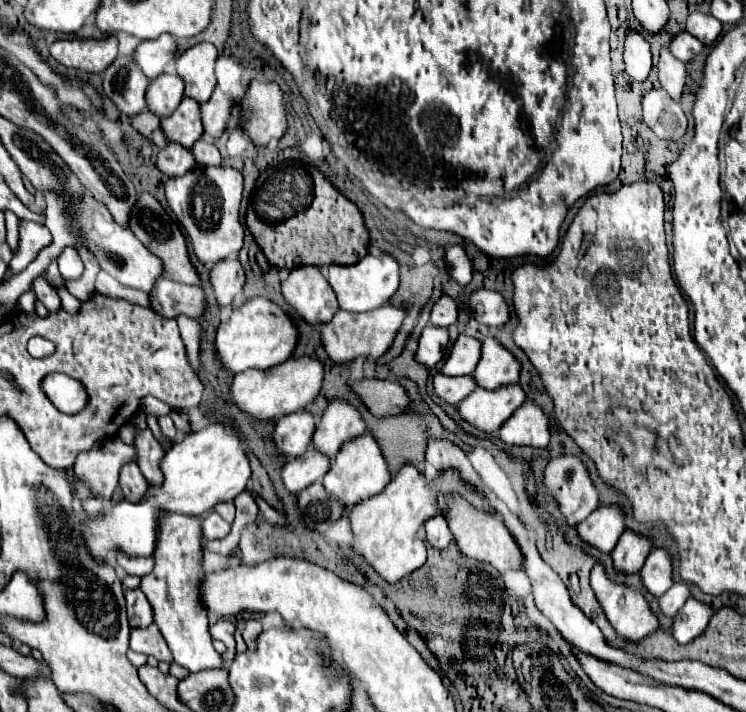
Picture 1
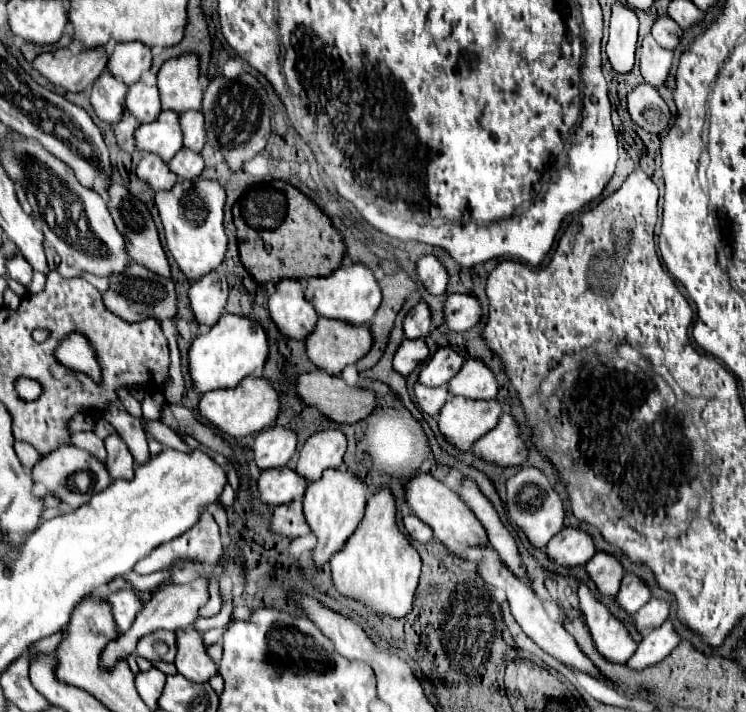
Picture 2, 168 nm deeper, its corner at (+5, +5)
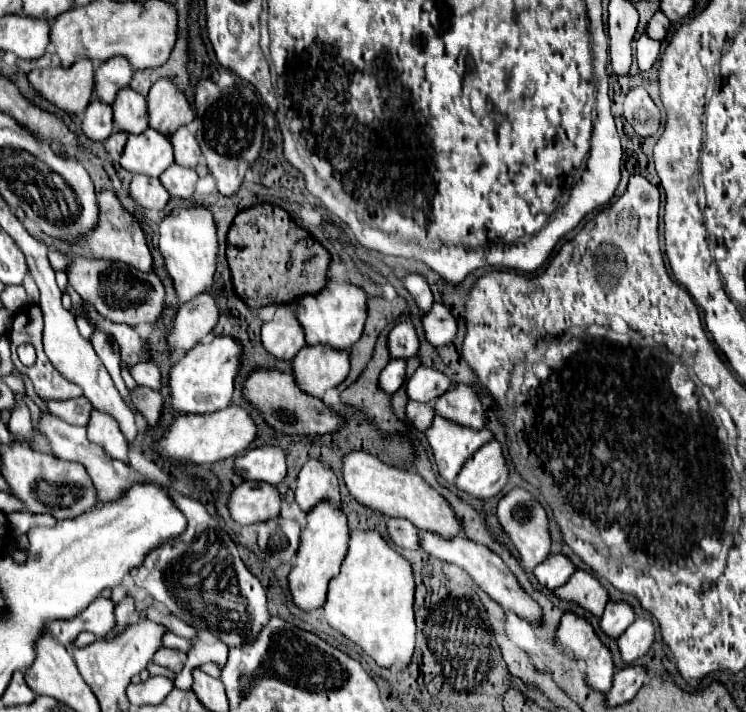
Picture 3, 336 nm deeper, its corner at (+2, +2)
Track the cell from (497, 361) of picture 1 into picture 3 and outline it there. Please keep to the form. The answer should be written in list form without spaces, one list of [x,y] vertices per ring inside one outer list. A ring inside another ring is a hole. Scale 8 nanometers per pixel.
[[[456,385],[454,389],[446,391],[434,401],[436,413],[450,421],[458,421],[462,425],[468,425],[472,429],[482,429],[486,425],[484,405],[470,385]]]

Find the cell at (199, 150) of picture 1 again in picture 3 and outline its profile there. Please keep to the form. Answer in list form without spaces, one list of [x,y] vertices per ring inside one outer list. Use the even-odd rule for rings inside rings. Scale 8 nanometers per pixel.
[[[174,163],[160,175],[160,181],[162,181],[162,185],[168,189],[168,193],[172,197],[188,199],[194,193],[198,173],[194,169],[190,169],[190,167],[182,167],[182,165]]]

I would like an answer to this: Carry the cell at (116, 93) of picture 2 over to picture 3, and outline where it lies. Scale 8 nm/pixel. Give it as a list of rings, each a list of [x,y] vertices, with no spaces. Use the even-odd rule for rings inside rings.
[[[94,97],[82,119],[82,131],[96,141],[104,141],[114,131],[114,109],[110,103]]]

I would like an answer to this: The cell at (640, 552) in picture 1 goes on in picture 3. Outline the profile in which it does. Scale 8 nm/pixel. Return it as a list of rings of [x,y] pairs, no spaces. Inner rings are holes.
[[[578,569],[568,579],[566,585],[556,589],[556,595],[580,603],[584,609],[592,611],[598,617],[604,613],[604,607],[610,599],[606,587],[600,585],[600,581],[590,571],[584,571],[584,569]]]

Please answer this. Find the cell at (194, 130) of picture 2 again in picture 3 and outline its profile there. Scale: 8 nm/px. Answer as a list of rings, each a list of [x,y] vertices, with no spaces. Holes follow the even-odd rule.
[[[180,127],[176,133],[172,133],[172,145],[174,145],[174,157],[178,165],[184,167],[196,167],[200,161],[200,145],[194,133],[188,131],[188,127]]]

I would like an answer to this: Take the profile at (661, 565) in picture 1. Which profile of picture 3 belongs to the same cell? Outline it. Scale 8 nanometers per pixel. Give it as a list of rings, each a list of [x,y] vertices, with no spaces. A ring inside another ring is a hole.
[[[608,601],[600,619],[600,627],[610,637],[620,637],[622,631],[636,619],[634,607],[628,601]]]

